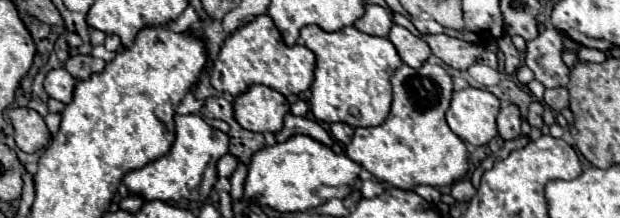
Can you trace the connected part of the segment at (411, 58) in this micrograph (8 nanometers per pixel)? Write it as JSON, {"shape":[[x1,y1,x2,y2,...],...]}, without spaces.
{"shape":[[393,26,389,40,393,42,393,46,397,48,399,58,403,60,403,64,411,66,411,68,419,68,423,62,427,62,427,58,431,56,431,48,427,46,427,42,415,34,411,34,407,28,403,26]]}

